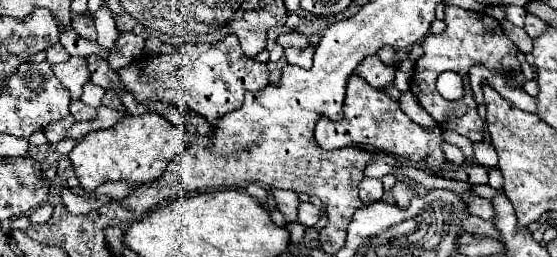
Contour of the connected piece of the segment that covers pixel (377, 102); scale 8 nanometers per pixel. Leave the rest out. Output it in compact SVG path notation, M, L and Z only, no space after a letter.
M359 75L349 77L343 113L345 113L343 121L337 121L337 123L317 121L315 141L319 147L341 149L349 145L359 145L365 149L377 149L377 151L401 157L403 161L429 171L439 171L441 165L445 163L445 157L441 153L443 131L439 127L423 129L417 123L411 123L411 119L401 111L397 101L393 101L385 91L379 91L367 85Z

